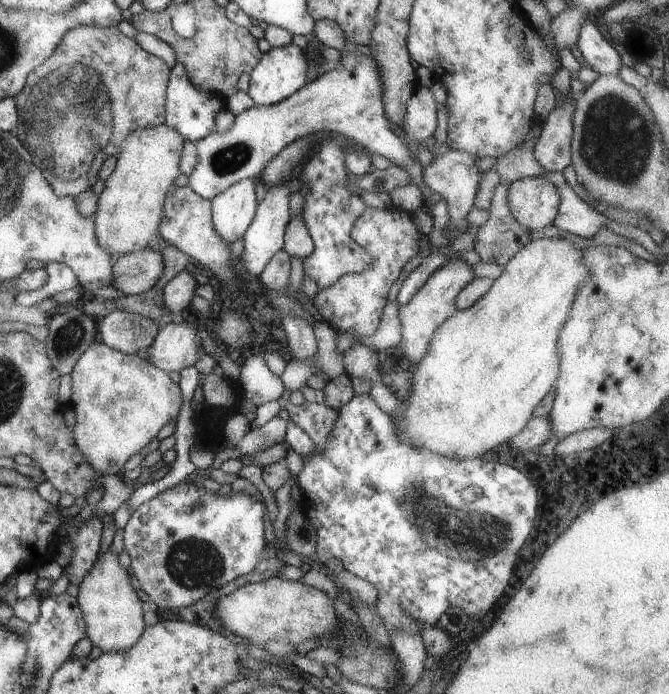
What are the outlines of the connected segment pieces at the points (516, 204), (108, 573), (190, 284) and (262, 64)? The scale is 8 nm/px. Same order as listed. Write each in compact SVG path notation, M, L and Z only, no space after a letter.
M522 177L508 184L507 203L513 217L529 231L551 226L561 196L546 177Z
M112 549L101 555L99 552L98 559L79 584L77 596L87 626L87 637L93 646L102 648L103 653L129 649L146 628L142 601L132 586L130 570L120 564L118 556Z
M186 270L180 271L163 288L163 303L171 313L182 313L196 296L195 288L198 286L192 274Z
M290 43L285 47L272 47L262 55L258 64L251 70L248 93L256 105L270 106L281 103L309 81L309 64L303 51Z

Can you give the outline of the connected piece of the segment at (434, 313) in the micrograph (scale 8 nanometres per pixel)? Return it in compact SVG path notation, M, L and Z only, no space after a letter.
M451 261L440 270L432 273L432 276L423 284L418 292L411 296L408 303L399 308L399 317L402 325L402 336L397 346L403 350L403 356L416 364L426 354L430 339L434 331L447 319L458 312L455 301L456 295L476 277L476 268L472 268L469 263Z

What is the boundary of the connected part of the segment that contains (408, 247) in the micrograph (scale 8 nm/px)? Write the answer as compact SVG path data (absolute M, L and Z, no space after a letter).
M396 206L382 210L376 207L367 207L367 209L356 219L352 232L350 231L351 239L358 243L370 256L371 265L361 273L346 273L340 276L338 280L328 288L319 290L314 298L316 303L315 308L328 322L332 322L332 328L340 328L346 331L348 335L370 336L376 332L381 321L381 314L388 300L388 291L392 288L392 283L398 279L404 265L412 257L415 257L419 252L418 234L419 230L416 224L412 221L412 214Z

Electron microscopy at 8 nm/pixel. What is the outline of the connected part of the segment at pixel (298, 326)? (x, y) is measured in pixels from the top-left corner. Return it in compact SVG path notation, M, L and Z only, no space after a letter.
M282 315L282 317L292 358L297 361L311 361L318 352L313 329L300 317L294 315Z

